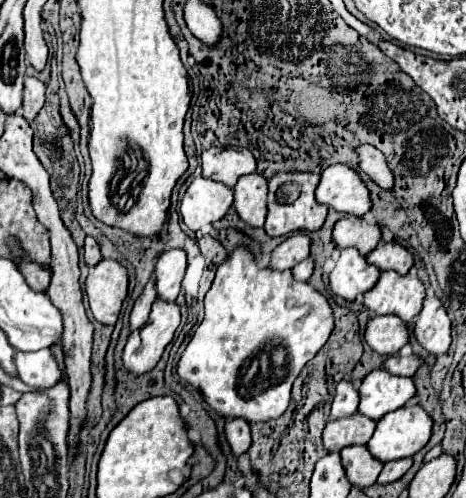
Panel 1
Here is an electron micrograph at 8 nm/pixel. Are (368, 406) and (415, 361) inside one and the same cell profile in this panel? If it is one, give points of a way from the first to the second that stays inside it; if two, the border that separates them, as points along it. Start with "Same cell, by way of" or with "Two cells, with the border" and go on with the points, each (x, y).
Two cells, with the border (382, 368), (388, 369), (389, 373), (393, 372), (395, 375), (413, 378)

